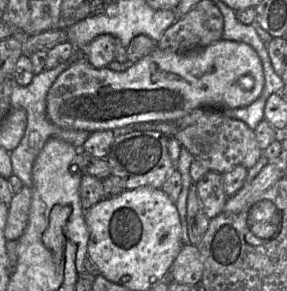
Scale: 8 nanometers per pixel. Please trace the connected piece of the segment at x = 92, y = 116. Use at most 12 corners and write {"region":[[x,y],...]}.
{"region":[[100,34],[54,81],[72,130],[176,121],[261,94],[256,51],[154,48],[124,71]]}

